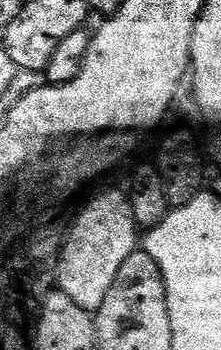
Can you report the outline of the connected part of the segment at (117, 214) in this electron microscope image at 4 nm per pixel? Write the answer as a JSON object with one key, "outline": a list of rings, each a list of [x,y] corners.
{"outline":[[[100,193],[76,219],[76,226],[63,238],[60,246],[60,261],[56,264],[56,285],[59,292],[70,295],[78,307],[95,314],[106,303],[114,279],[122,263],[138,249],[138,226],[134,219],[129,194]]]}

